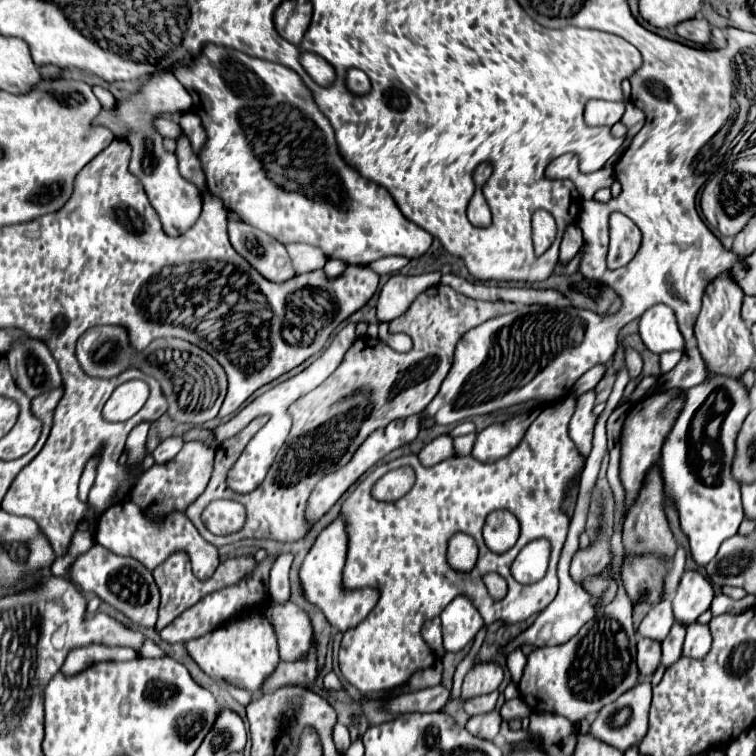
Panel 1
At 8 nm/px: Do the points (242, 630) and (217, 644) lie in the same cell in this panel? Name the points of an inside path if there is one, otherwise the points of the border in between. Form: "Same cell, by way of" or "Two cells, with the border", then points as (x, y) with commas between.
Same cell, by way of (233, 648)

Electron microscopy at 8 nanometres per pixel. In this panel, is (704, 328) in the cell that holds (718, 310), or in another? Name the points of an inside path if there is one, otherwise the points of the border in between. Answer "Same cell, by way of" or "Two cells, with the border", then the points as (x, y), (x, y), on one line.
Same cell, by way of (705, 316)

